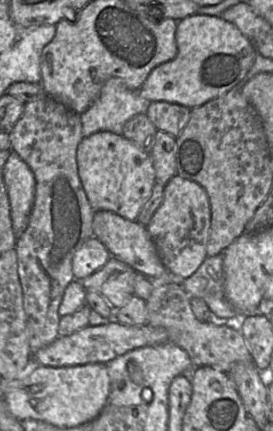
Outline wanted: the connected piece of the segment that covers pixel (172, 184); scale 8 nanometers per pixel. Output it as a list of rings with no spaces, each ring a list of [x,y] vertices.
[[[175,174],[164,185],[164,196],[146,229],[168,273],[176,280],[190,277],[207,258],[211,226],[209,197],[198,183]]]

